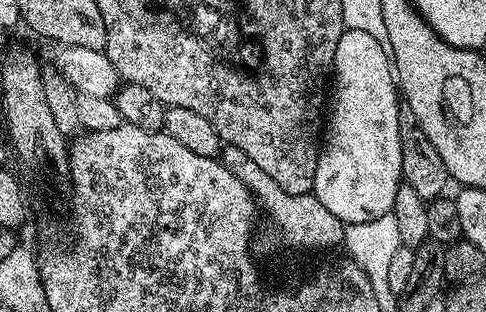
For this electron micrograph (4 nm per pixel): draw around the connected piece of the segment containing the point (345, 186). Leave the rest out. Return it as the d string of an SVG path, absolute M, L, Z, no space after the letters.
M344 29L341 40L337 40L333 89L329 94L329 117L325 122L325 141L317 160L313 193L317 200L321 200L321 204L325 204L325 208L329 208L329 212L333 212L333 216L345 224L377 220L377 216L391 213L397 188L403 182L401 136L397 128L400 101L392 59L385 56L381 45L368 33Z

